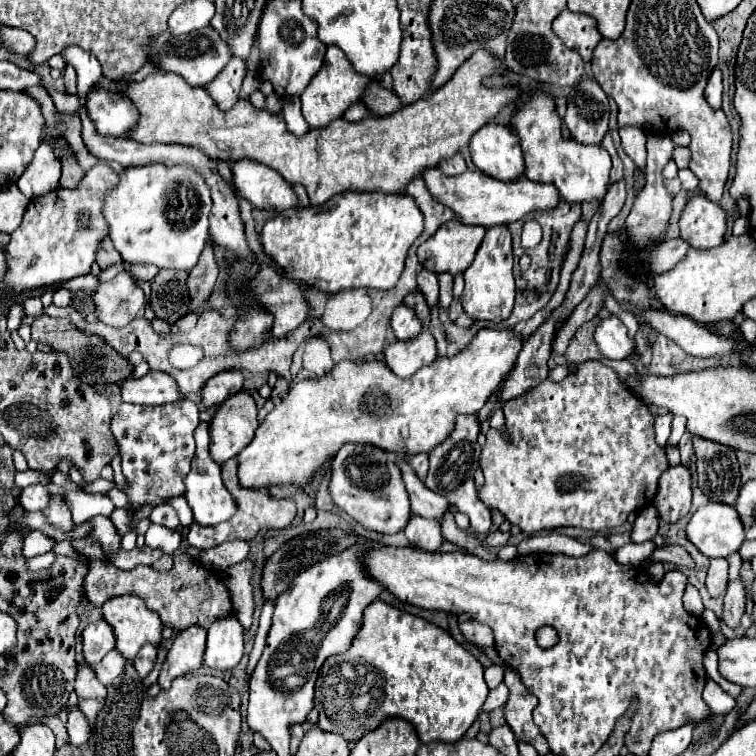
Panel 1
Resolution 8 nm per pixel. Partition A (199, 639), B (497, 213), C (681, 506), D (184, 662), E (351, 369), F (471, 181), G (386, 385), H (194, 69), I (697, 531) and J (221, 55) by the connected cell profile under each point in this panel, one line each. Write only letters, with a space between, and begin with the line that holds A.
A D
B F
C
E G
H J
I

